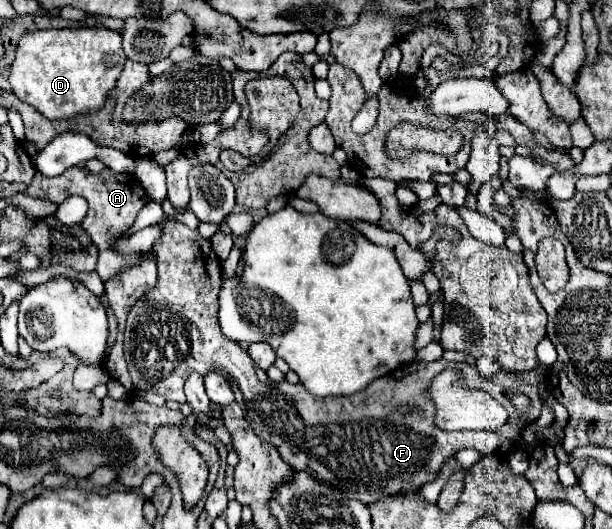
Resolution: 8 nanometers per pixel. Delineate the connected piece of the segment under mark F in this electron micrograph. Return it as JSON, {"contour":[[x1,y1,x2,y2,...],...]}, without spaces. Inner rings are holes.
{"contour":[[166,217,166,219,158,221,158,225,162,227,162,235,154,243,154,253,158,259,158,283,152,291,148,291,142,299,136,301,136,305,130,311,130,319,126,323,126,339,130,339,130,341,126,341,126,363,128,363,128,369,132,369,130,379,138,391,152,391,152,393,162,395,164,399,172,399,172,401,180,403,180,401,186,401,186,397,184,397,186,375,190,371,206,375,210,369,214,369,214,371,222,373,224,377,228,377,228,381,234,389,234,395,236,395,236,403,244,409,244,417,246,417,248,425,264,441,270,441,278,449,280,457,288,465,292,465,292,469,310,471,320,483,328,483,328,485,340,489,342,493,346,493,348,497,358,499,362,503,378,501,378,495,418,491,420,485,434,481,442,463,450,455,454,455,456,451,460,451,464,447,474,447,482,455,490,455,490,453,508,455,508,451,512,451,516,447,524,425,538,419,542,403,540,403,540,393,536,387,522,385,522,395,526,395,530,399,530,407,528,407,528,421,520,421,522,413,510,403,510,399,506,395,508,387,502,385,502,381,500,383,478,381,476,369,472,365,454,363,454,361,450,363,444,359,438,359,432,363,412,361,408,365,402,365,394,373,378,377,376,381,372,381,372,385,364,387,360,393,354,393,352,397,312,397,312,393,308,393,308,389,304,389,302,383,298,383,298,385,290,385,288,381,274,383,272,379,268,379,268,375,260,367,254,365,250,355,238,343,226,339,220,333,216,311,218,311,218,289,220,289,222,273,220,273,216,253,208,247,210,239,202,239,198,235,198,231,188,229,184,223,180,223,176,219],[164,359,172,365,172,369,164,369],[444,369,460,371,466,387,474,385,486,393,502,393,502,405,506,405,506,409,510,411,508,427,502,427,502,431,496,431,496,433,490,433,490,431,442,431,434,423,436,405,432,405,432,397,428,397,428,385,432,383,432,377,436,377,436,373,442,373],[402,403,408,403,410,407,414,407,404,417,394,413,394,407,402,405]]}

